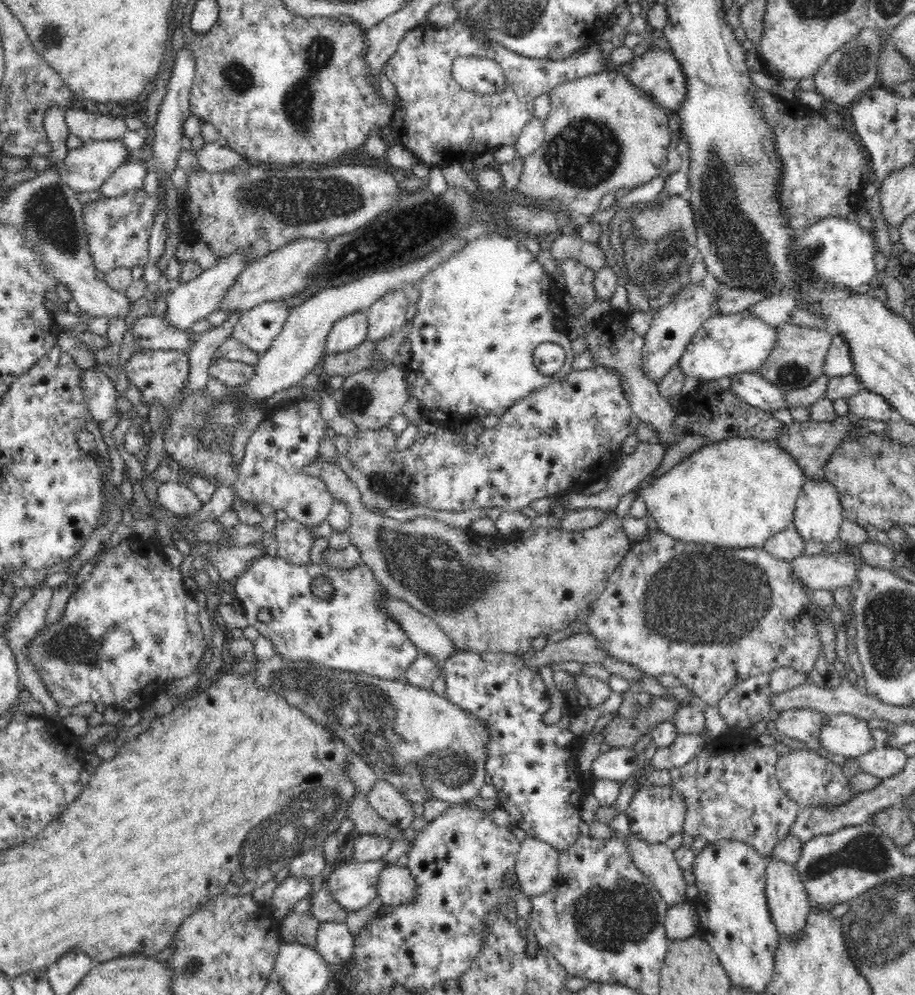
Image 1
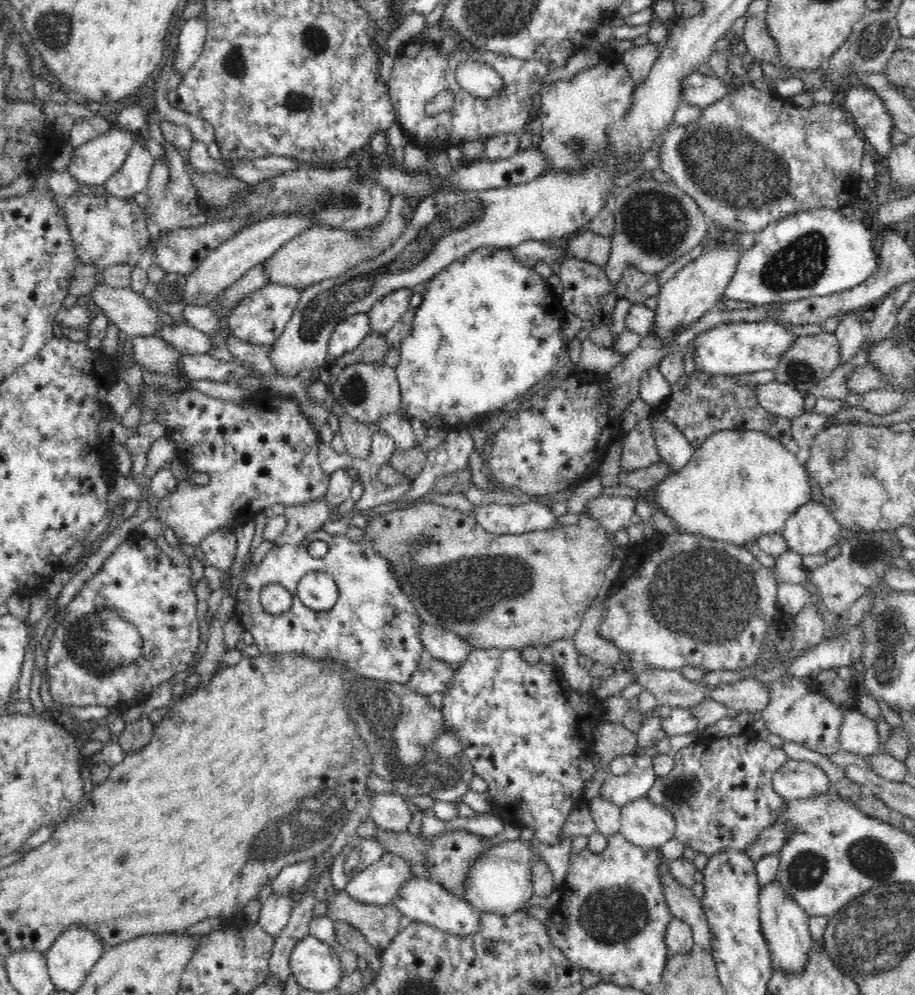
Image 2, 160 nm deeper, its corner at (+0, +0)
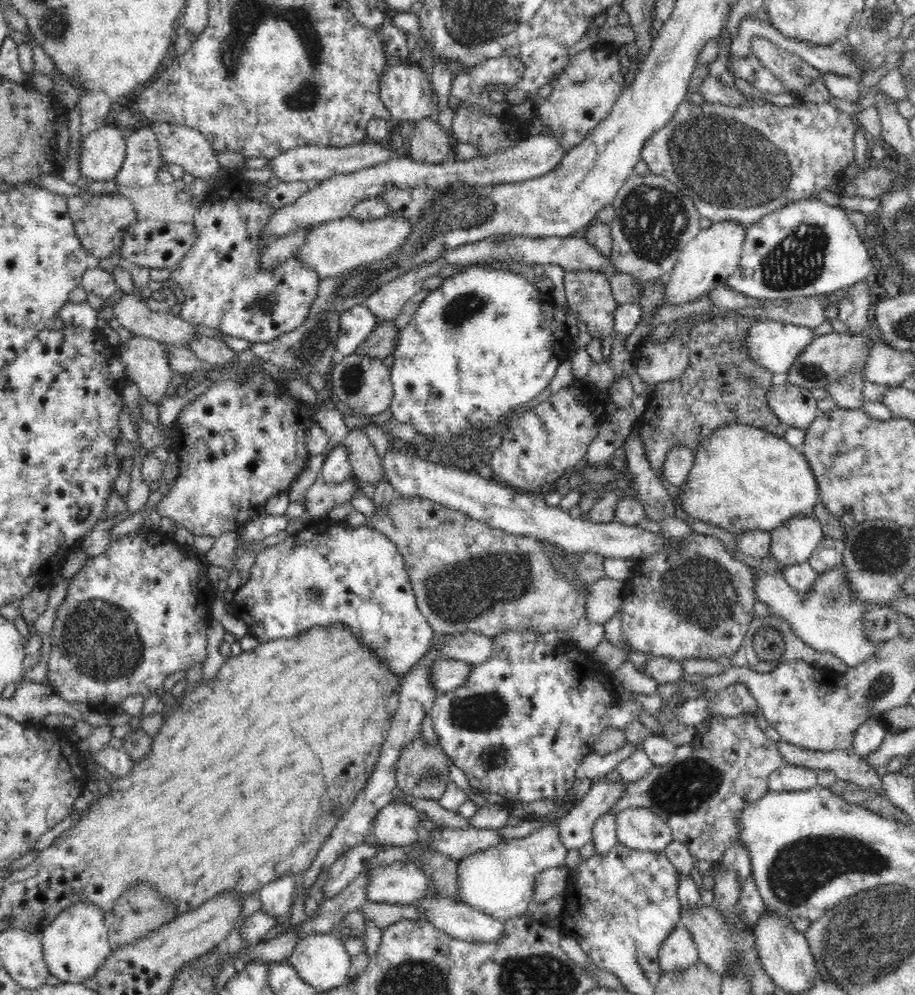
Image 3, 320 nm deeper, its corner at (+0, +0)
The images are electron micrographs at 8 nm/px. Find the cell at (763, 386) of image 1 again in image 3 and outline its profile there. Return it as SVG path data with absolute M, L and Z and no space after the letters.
M790 382L773 385L767 400L770 409L781 422L792 428L806 431L820 413L818 400L812 396L810 389Z

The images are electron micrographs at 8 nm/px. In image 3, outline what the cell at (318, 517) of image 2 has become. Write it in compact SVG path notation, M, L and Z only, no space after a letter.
M351 476L339 483L326 483L320 478L316 480L304 495L305 516L319 521L339 504L352 500L361 487L354 479L350 479Z

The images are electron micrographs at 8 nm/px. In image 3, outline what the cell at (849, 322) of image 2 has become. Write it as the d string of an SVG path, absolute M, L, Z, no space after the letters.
M865 280L860 281L849 286L844 291L845 295L843 296L843 299L839 300L838 319L848 324L848 333L852 333L852 335L868 333L870 327L870 324L868 323L868 310L870 310L870 305L876 301L868 288L868 284Z

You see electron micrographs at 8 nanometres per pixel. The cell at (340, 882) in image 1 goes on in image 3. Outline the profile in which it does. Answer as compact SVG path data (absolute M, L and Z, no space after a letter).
M394 862L374 870L366 895L370 902L414 905L426 896L429 880L416 862Z

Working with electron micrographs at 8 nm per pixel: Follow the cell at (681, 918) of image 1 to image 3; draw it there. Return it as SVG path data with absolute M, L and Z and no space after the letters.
M679 924L662 943L658 963L661 972L681 973L699 962L699 954L688 927Z

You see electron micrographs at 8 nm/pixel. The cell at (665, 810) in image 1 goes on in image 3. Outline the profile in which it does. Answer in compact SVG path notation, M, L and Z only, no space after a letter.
M626 808L614 815L617 839L630 850L662 852L673 841L671 828L647 808Z

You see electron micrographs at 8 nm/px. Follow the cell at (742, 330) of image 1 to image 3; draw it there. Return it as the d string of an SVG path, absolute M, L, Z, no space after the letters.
M766 319L748 330L746 349L771 374L788 373L815 337L813 328Z

